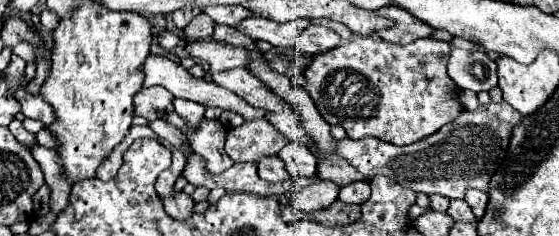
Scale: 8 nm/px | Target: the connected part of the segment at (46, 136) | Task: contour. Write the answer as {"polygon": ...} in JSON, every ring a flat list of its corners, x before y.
{"polygon":[[44,128,44,130,40,130,36,136,38,136,40,146,46,146,46,148,50,148,50,150,54,150,54,152,60,148,60,142,56,140,56,136,54,136,50,130]]}

